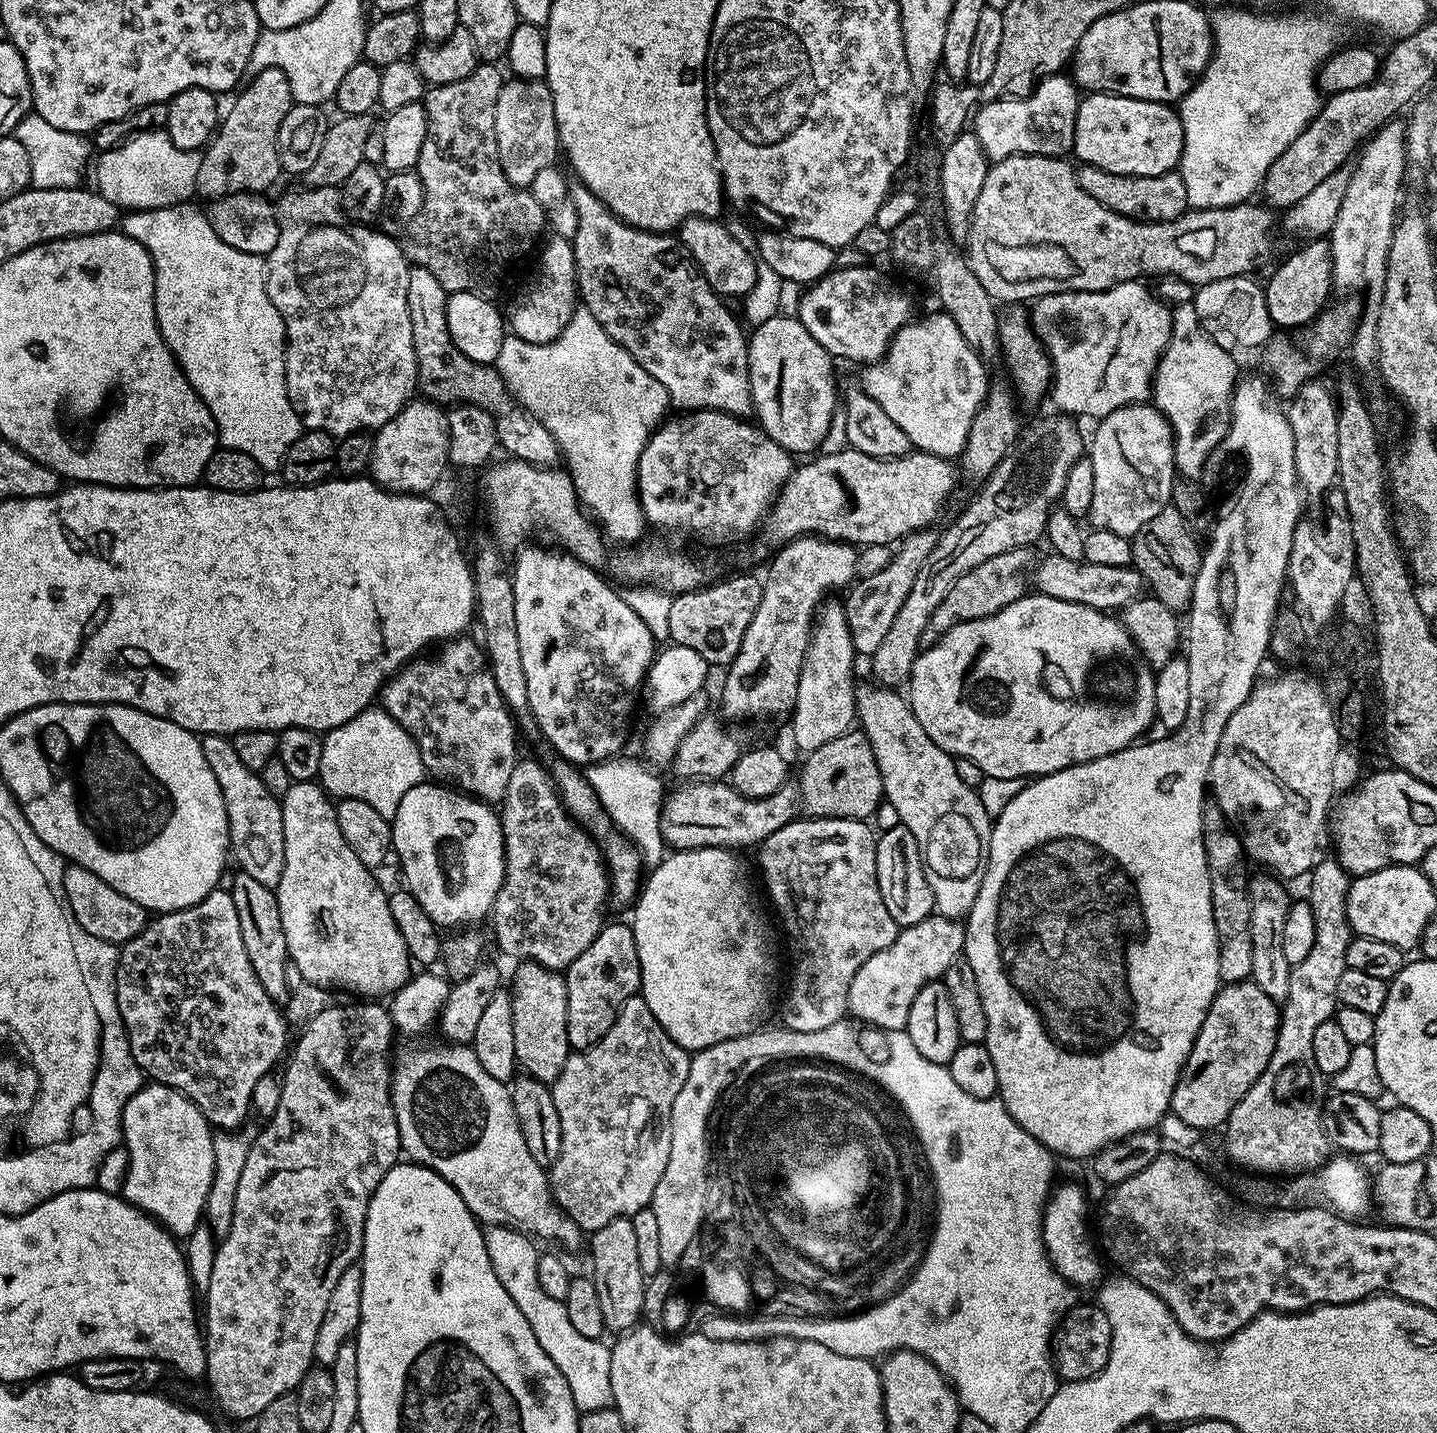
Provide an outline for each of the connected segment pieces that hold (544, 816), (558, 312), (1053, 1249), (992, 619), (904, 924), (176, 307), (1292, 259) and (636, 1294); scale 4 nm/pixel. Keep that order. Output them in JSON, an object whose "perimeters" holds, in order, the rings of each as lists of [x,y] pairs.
{"perimeters":[[[[517,759],[498,815],[504,835],[504,881],[490,913],[496,944],[506,955],[513,956],[513,961],[567,970],[570,962],[574,962],[574,958],[598,938],[606,923],[603,908],[610,900],[610,885],[600,847],[569,816],[555,783],[550,779],[549,769],[543,768],[536,760]]],[[[555,235],[548,239],[541,247],[538,268],[526,294],[513,304],[508,313],[513,335],[535,344],[545,344],[560,336],[578,306],[576,263],[571,241]]],[[[1076,1182],[1068,1183],[1072,1184],[1064,1184],[1060,1189],[1057,1187],[1044,1207],[1044,1246],[1056,1273],[1069,1284],[1083,1290],[1091,1284],[1099,1285],[1102,1275],[1100,1276],[1100,1264],[1096,1261],[1096,1252],[1092,1249],[1092,1240],[1088,1237],[1088,1228],[1084,1225],[1084,1215],[1088,1212],[1084,1205],[1084,1192]]],[[[1025,594],[1018,602],[998,610],[998,614],[990,614],[986,618],[954,626],[934,646],[923,649],[914,662],[911,677],[906,684],[906,699],[912,705],[914,718],[922,722],[922,730],[926,730],[932,741],[942,750],[946,750],[949,756],[961,761],[973,760],[974,763],[980,764],[984,776],[994,778],[1024,780],[1050,776],[1058,770],[1106,758],[1123,748],[1128,748],[1131,744],[1137,743],[1145,735],[1143,732],[1156,720],[1156,672],[1151,664],[1141,663],[1135,640],[1126,631],[1123,623],[1114,617],[1115,615],[1100,612],[1090,606],[1062,602],[1058,598],[1039,594]]],[[[895,827],[889,832],[879,833],[876,841],[876,877],[878,890],[882,890],[882,902],[886,902],[886,910],[890,910],[890,918],[894,918],[900,928],[909,928],[933,915],[936,903],[914,834],[910,834],[906,827]]],[[[185,202],[183,204],[170,204],[166,208],[128,210],[123,213],[118,228],[124,235],[129,236],[133,242],[141,244],[150,254],[154,266],[154,310],[156,311],[156,321],[160,327],[160,333],[166,342],[166,346],[179,362],[181,370],[186,374],[190,386],[194,386],[194,390],[200,395],[202,402],[206,402],[206,406],[216,423],[219,447],[242,450],[242,454],[250,454],[250,458],[254,458],[254,462],[258,462],[258,466],[264,469],[265,473],[272,474],[275,468],[276,471],[283,469],[286,454],[302,431],[300,419],[286,390],[286,358],[284,357],[282,314],[278,314],[278,310],[274,310],[274,302],[270,302],[268,297],[266,282],[264,281],[265,261],[254,254],[234,250],[234,246],[226,246],[226,242],[222,242],[222,238],[218,238],[218,234],[214,234],[214,226],[210,226],[207,211],[203,207],[201,209],[195,208],[194,205],[195,203]]],[[[1327,239],[1310,240],[1299,245],[1297,252],[1292,252],[1272,272],[1268,284],[1263,285],[1266,306],[1269,307],[1270,318],[1277,329],[1300,328],[1313,323],[1324,311],[1333,295],[1332,271],[1334,258],[1332,245]]],[[[631,1219],[615,1220],[602,1230],[591,1233],[592,1272],[590,1279],[596,1284],[602,1305],[604,1327],[609,1333],[623,1334],[641,1323],[644,1315],[644,1285],[646,1277],[638,1266],[638,1241]]]]}

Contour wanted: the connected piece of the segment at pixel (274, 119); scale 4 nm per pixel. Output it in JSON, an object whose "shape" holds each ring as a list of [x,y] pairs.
{"shape":[[[267,68],[247,81],[248,88],[239,89],[240,97],[232,104],[232,109],[223,113],[218,125],[218,131],[212,137],[210,143],[203,149],[200,157],[200,169],[196,179],[196,192],[207,198],[219,198],[233,196],[239,192],[267,193],[268,187],[282,176],[280,163],[278,162],[278,126],[282,126],[282,118],[293,106],[292,91],[290,90],[290,78],[277,68]]]}

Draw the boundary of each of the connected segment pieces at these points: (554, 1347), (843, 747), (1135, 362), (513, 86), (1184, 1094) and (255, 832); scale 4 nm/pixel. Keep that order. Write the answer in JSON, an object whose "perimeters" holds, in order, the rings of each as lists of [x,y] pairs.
{"perimeters":[[[[494,1224],[484,1228],[486,1254],[490,1254],[490,1266],[494,1266],[494,1278],[502,1282],[506,1294],[514,1298],[514,1306],[522,1310],[526,1322],[530,1322],[530,1330],[534,1330],[536,1344],[542,1346],[544,1354],[562,1370],[562,1378],[566,1378],[566,1386],[570,1386],[570,1394],[574,1398],[577,1412],[583,1414],[613,1407],[610,1390],[610,1354],[611,1347],[603,1339],[585,1338],[578,1334],[566,1315],[564,1301],[550,1298],[542,1286],[538,1286],[538,1262],[541,1253],[536,1252],[537,1241],[533,1237],[517,1232],[514,1228],[503,1228]]],[[[862,730],[842,733],[826,746],[803,757],[798,783],[798,808],[805,817],[818,820],[863,820],[876,812],[884,800],[882,774],[874,758],[874,750]]],[[[1131,280],[1130,282],[1119,284],[1113,288],[1107,288],[1101,292],[1055,292],[1049,296],[1039,297],[1039,299],[1031,305],[1030,312],[1034,317],[1034,324],[1038,329],[1038,335],[1044,347],[1048,350],[1048,357],[1052,360],[1050,400],[1053,400],[1053,402],[1060,407],[1057,409],[1059,409],[1061,413],[1071,414],[1073,417],[1096,416],[1095,418],[1103,418],[1127,404],[1143,404],[1153,395],[1156,368],[1160,364],[1162,354],[1166,350],[1166,346],[1172,337],[1173,309],[1171,307],[1167,308],[1144,284],[1147,283]]],[[[505,79],[498,94],[498,106],[494,106],[494,138],[498,142],[502,170],[518,188],[528,188],[543,169],[557,163],[560,135],[554,118],[552,91],[544,80]]],[[[1251,979],[1241,984],[1224,984],[1212,1000],[1210,1010],[1171,1096],[1171,1113],[1201,1132],[1221,1127],[1240,1099],[1258,1082],[1274,1042],[1278,1038],[1281,1005],[1265,994]]],[[[204,736],[200,740],[202,754],[206,754],[206,762],[210,770],[214,770],[214,778],[218,778],[218,786],[222,790],[222,798],[226,806],[228,819],[228,842],[231,855],[236,856],[239,871],[250,874],[262,886],[275,889],[284,869],[284,835],[282,834],[282,810],[280,800],[262,786],[259,772],[246,770],[246,765],[238,759],[231,739],[226,736]]]]}

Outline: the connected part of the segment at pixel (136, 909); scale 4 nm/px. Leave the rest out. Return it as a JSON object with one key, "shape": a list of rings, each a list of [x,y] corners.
{"shape":[[[69,863],[62,874],[62,886],[66,886],[66,902],[69,912],[74,914],[75,924],[82,926],[86,934],[94,934],[94,938],[102,938],[102,942],[122,946],[148,925],[150,916],[142,905],[134,902],[134,898],[126,898],[126,894],[118,894],[114,886],[102,882],[98,874],[82,866]]]}

